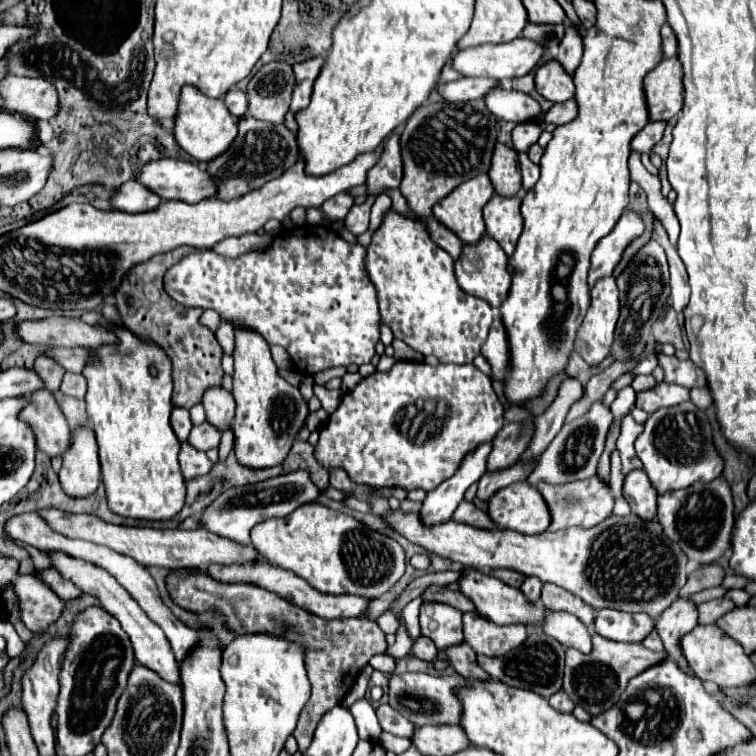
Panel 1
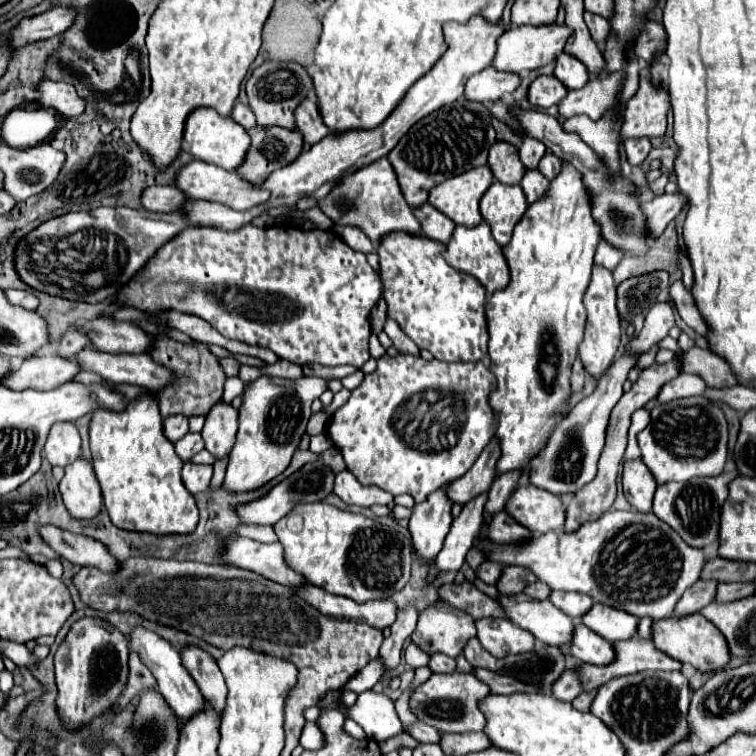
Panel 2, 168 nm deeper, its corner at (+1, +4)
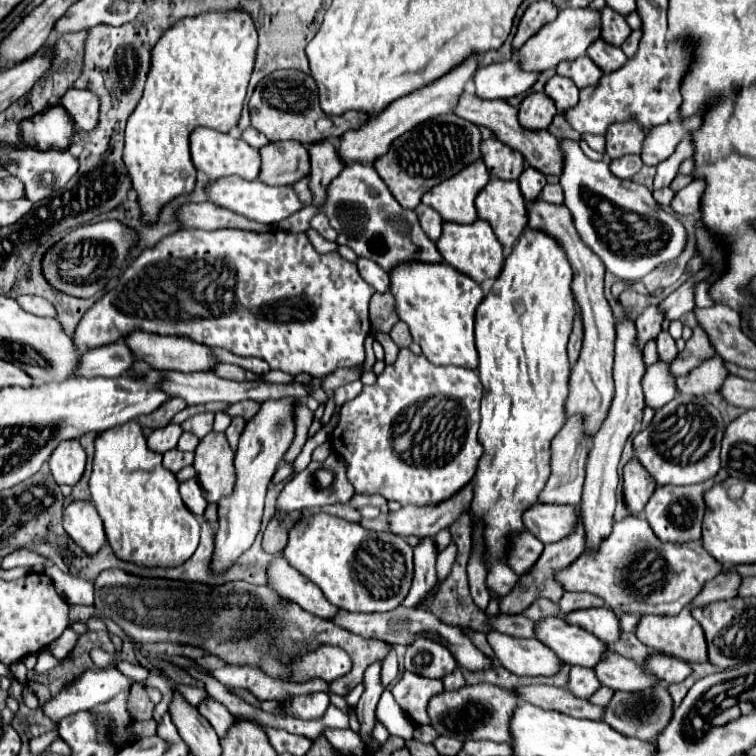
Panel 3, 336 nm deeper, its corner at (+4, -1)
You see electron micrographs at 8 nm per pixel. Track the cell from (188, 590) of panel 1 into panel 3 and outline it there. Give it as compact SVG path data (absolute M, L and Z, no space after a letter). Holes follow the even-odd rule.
M112 568L104 570L96 578L94 586L96 586L96 604L94 606L102 614L112 618L130 638L134 638L138 642L170 640L170 642L178 642L178 644L192 644L196 648L202 648L210 654L220 656L228 664L256 666L256 668L264 670L268 676L278 678L278 680L286 678L286 674L284 674L286 666L282 666L282 656L288 656L288 652L292 656L292 654L306 652L306 650L312 650L322 644L340 646L350 654L354 666L346 676L342 676L330 684L330 690L338 696L346 696L356 684L360 684L364 680L364 670L372 662L382 662L390 652L390 646L386 642L360 638L360 636L340 628L332 620L318 618L318 616L302 610L298 604L282 600L268 586L254 586L248 582L230 582L230 584L212 588L212 586L204 586L204 584L188 584L188 582L158 580L158 578L138 578L138 576L130 576L122 570L112 570Z

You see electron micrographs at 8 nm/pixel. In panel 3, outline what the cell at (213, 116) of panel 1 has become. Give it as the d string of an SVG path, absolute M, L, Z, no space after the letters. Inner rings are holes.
M196 128L190 136L190 152L196 170L204 172L210 182L224 176L242 176L246 180L256 180L260 174L260 152L248 146L242 138L232 138L230 134L216 132L212 128Z

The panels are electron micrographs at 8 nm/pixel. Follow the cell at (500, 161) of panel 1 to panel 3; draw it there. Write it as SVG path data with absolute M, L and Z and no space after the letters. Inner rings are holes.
M494 136L488 140L482 140L480 152L492 178L516 180L524 170L524 156Z

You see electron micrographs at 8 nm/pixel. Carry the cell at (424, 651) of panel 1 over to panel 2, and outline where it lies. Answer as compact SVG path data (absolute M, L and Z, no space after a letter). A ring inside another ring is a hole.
M435 653L435 657L429 659L429 667L433 669L433 673L453 673L455 671L455 659L451 659L443 653Z

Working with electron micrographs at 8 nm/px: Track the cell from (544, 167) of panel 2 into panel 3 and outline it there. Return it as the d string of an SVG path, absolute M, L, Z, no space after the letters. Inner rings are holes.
M546 184L542 190L542 198L544 202L552 202L552 204L562 204L564 196L560 190L560 184Z

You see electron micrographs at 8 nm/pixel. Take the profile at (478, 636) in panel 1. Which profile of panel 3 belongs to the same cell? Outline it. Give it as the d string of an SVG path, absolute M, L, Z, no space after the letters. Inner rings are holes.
M492 630L488 632L488 644L496 660L516 676L554 676L562 666L560 658L534 638L522 640Z

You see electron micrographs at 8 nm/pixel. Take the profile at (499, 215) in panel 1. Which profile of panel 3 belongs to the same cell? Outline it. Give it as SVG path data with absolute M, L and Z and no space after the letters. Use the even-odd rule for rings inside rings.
M492 178L476 196L478 218L490 222L496 238L510 252L528 224L526 200L520 194L516 180Z

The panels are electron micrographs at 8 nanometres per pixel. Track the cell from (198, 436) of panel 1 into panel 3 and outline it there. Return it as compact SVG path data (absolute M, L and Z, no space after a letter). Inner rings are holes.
M170 450L164 454L164 460L162 460L162 466L166 466L166 470L170 472L178 472L182 470L184 466L190 466L194 460L194 452L180 452L180 450Z

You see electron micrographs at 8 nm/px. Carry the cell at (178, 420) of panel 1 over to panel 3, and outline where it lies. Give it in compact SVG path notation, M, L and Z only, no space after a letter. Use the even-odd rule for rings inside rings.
M170 424L170 426L166 426L166 428L154 430L154 432L148 436L148 448L150 448L152 452L164 454L164 452L176 448L180 434L182 434L182 428L180 428L178 424Z

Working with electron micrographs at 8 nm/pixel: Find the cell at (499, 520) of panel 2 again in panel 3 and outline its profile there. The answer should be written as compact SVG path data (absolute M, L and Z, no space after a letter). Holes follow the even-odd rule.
M522 532L522 534L516 534L512 538L512 546L508 550L508 566L518 574L526 574L534 564L536 564L536 558L540 558L542 554L542 548L544 544L534 538L530 532Z

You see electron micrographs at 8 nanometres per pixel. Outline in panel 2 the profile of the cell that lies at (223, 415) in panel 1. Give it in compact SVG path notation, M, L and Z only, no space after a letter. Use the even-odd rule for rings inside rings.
M219 401L219 405L207 413L201 433L205 439L205 449L209 453L213 453L217 459L229 455L237 433L237 409L231 403Z

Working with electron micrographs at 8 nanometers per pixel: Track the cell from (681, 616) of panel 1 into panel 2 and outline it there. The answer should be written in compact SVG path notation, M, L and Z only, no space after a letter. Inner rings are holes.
M697 581L677 601L673 615L675 617L687 617L689 613L699 613L699 609L703 609L705 605L709 605L713 601L715 589L717 589L715 581Z

